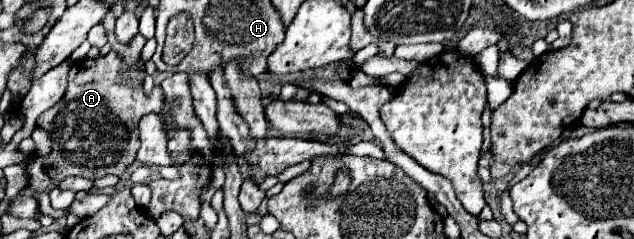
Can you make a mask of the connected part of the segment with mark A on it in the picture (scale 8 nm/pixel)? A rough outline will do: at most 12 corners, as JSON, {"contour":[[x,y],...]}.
{"contour":[[113,50],[71,66],[37,120],[53,150],[27,168],[33,192],[65,176],[123,176],[141,116],[163,94],[119,86]]}

